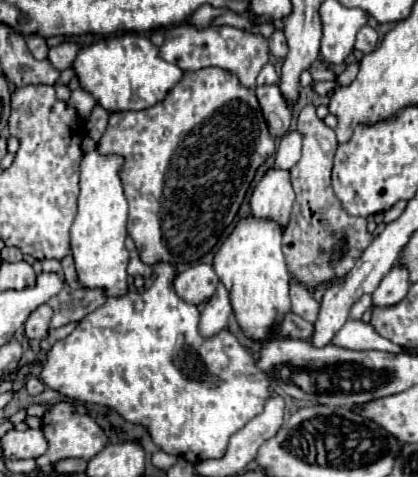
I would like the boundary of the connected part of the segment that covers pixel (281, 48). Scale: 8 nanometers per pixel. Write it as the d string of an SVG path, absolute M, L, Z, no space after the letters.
M276 30L270 38L268 38L268 48L276 58L284 58L288 54L288 44L286 44L286 36L282 30Z

